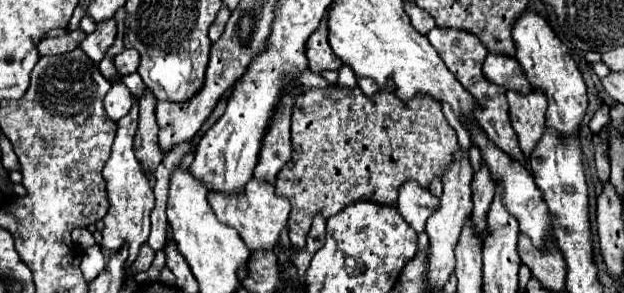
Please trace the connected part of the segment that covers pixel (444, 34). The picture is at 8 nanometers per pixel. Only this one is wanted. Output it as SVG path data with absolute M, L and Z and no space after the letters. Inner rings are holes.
M432 28L428 32L428 40L430 44L440 52L440 58L446 62L448 70L458 78L458 82L478 100L480 108L476 110L476 120L480 122L480 126L484 128L484 132L488 134L488 138L492 138L492 142L502 148L504 152L508 152L510 156L518 158L522 164L524 156L522 150L518 146L518 138L516 132L510 126L510 118L508 118L508 102L506 102L506 94L504 88L490 84L484 76L482 76L482 64L486 60L486 48L482 46L482 42L470 34L470 32L462 32L462 30L452 30L452 28Z

